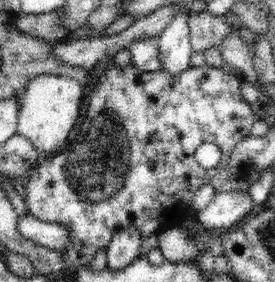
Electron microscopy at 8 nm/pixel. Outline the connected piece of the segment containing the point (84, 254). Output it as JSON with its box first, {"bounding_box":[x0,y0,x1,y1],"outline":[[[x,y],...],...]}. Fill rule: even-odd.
{"bounding_box":[23,61,254,266],"outline":[[[110,61],[109,65],[110,66],[107,66],[104,71],[93,74],[96,81],[93,86],[87,88],[85,101],[85,104],[87,104],[85,105],[85,107],[87,107],[85,111],[87,111],[87,113],[85,113],[85,120],[78,134],[70,141],[69,145],[67,145],[67,149],[63,153],[52,159],[37,163],[37,169],[31,173],[30,179],[27,181],[27,185],[25,185],[25,197],[23,197],[23,199],[26,205],[26,213],[35,216],[35,218],[43,222],[53,222],[53,224],[55,222],[63,222],[63,224],[67,226],[67,230],[69,230],[69,243],[65,245],[63,254],[67,261],[73,266],[89,264],[97,250],[107,249],[111,238],[117,230],[135,228],[135,230],[139,230],[141,237],[147,237],[151,234],[159,235],[166,229],[179,226],[191,210],[190,201],[195,195],[195,191],[204,183],[210,183],[211,178],[215,177],[215,175],[225,167],[225,163],[229,161],[229,155],[233,153],[235,145],[243,138],[251,135],[251,127],[254,123],[251,105],[246,103],[241,95],[242,83],[240,79],[237,79],[235,75],[231,73],[226,73],[222,69],[204,64],[201,65],[201,67],[188,68],[179,76],[171,76],[165,74],[163,71],[143,72],[137,70],[132,64],[127,65],[127,67],[123,69],[112,63],[112,61]],[[206,143],[214,143],[221,149],[221,163],[219,163],[217,167],[213,167],[213,169],[203,169],[203,167],[200,167],[195,156],[197,147]]]}

